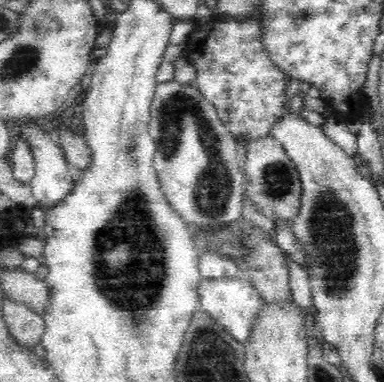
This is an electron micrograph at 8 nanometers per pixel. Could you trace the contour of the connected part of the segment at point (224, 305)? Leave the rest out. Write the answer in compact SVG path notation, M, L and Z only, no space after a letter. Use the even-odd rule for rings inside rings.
M243 275L232 278L199 278L196 285L201 310L215 318L225 330L239 342L244 343L248 338L252 321L258 309L262 306L263 299L258 291Z

